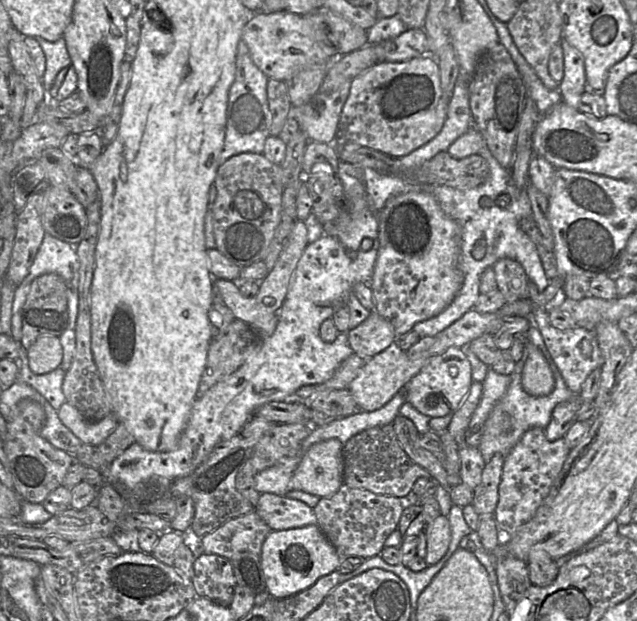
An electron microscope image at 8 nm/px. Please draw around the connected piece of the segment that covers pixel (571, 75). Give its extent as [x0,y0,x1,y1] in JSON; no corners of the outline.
[559,39,587,109]

